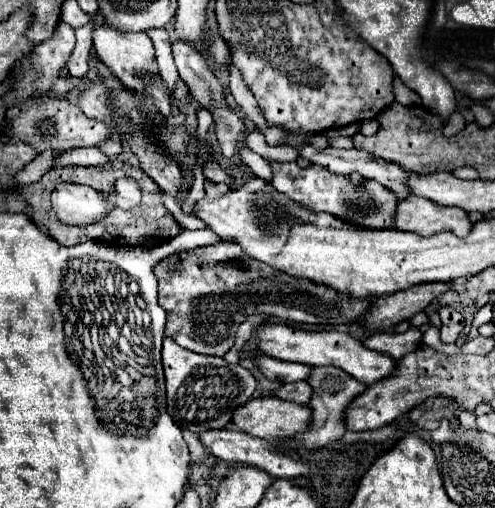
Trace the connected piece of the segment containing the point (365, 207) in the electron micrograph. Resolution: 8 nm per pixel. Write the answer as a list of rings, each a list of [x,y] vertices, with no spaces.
[[[267,160],[273,170],[273,188],[309,212],[329,212],[331,216],[361,226],[361,228],[393,228],[395,220],[395,208],[399,204],[399,198],[395,198],[395,192],[387,190],[375,180],[363,180],[361,184],[351,184],[347,176],[331,174],[329,170],[311,164],[307,168],[301,168],[297,162],[275,162]]]

